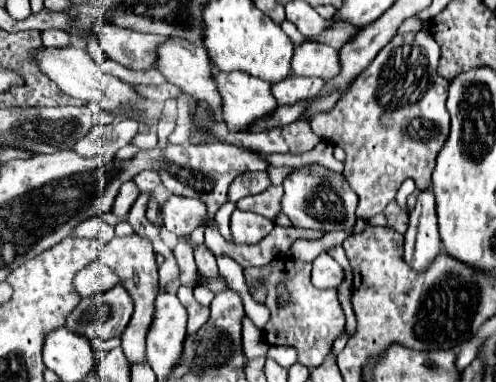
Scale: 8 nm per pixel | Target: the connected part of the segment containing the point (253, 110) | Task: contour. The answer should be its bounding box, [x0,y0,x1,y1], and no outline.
[215,72,277,132]

